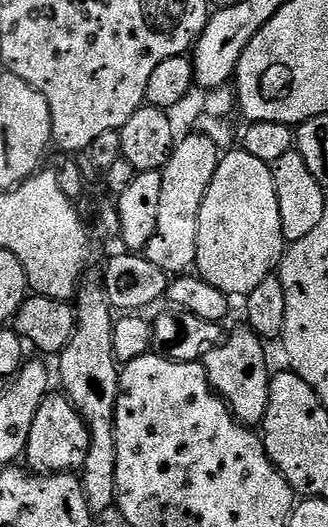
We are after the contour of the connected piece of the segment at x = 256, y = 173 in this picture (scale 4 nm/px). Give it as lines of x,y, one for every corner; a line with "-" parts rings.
235,149
235,151
229,152
228,155
226,152
217,165
217,173
213,173
213,181
205,193
205,201
201,201
201,217
197,225
197,257
195,258
195,267
198,274
205,281
209,281
209,285
213,285
225,292
228,297
236,297
235,295
246,297
250,291
257,289
257,285
261,285
261,281
265,281
267,275
272,274
278,268
284,250
285,240
281,229
281,209
277,205
274,170
265,161
257,161
257,157
249,157
249,153
245,153
242,149

